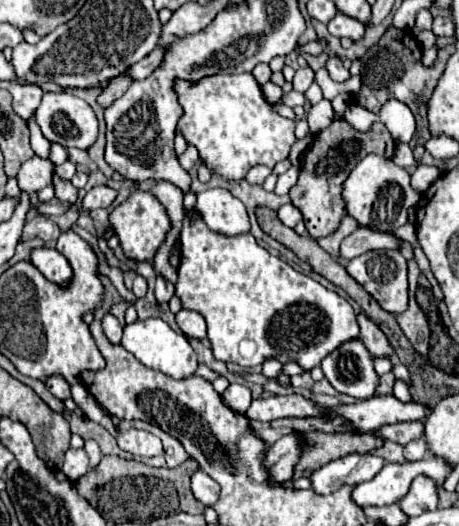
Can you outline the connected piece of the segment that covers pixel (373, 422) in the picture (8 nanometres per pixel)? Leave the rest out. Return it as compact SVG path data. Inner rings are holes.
M378 395L364 399L356 405L344 405L330 411L332 415L342 415L350 421L354 431L372 433L382 425L400 423L400 421L424 421L430 415L430 409L418 401L398 401L394 395Z

